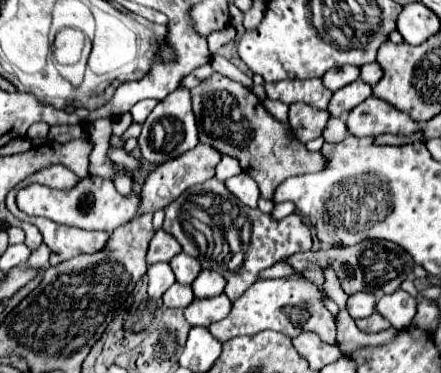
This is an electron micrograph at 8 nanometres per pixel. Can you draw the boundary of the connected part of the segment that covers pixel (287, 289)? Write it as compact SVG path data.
M291 274L279 280L261 280L255 282L239 300L233 302L233 308L225 320L219 320L209 326L209 332L225 342L243 334L257 334L261 330L283 332L289 338L299 336L301 332L315 332L323 342L337 344L335 340L335 318L323 304L321 290L303 274Z

